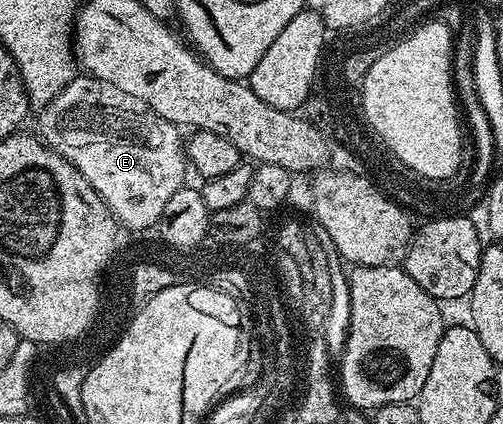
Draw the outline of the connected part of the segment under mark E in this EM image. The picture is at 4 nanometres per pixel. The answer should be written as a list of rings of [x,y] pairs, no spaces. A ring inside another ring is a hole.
[[[80,74],[58,97],[38,112],[37,134],[48,147],[65,157],[93,185],[116,220],[128,231],[143,233],[168,214],[170,198],[185,185],[189,159],[185,154],[185,139],[180,128],[161,117],[145,101],[109,85],[109,81],[92,79]]]

